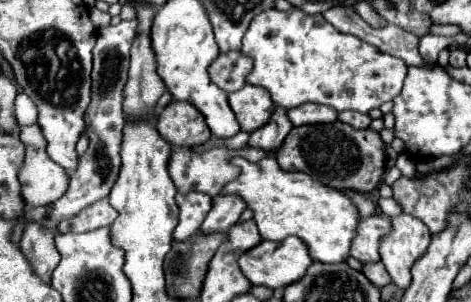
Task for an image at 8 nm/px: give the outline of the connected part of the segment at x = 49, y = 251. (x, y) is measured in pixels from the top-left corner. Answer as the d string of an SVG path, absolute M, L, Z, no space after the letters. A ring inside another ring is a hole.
M27 222L19 242L23 254L31 258L33 268L43 282L49 282L51 270L55 270L61 258L59 252L55 250L53 238L55 238L55 232L47 230L47 226L43 226L41 222Z

